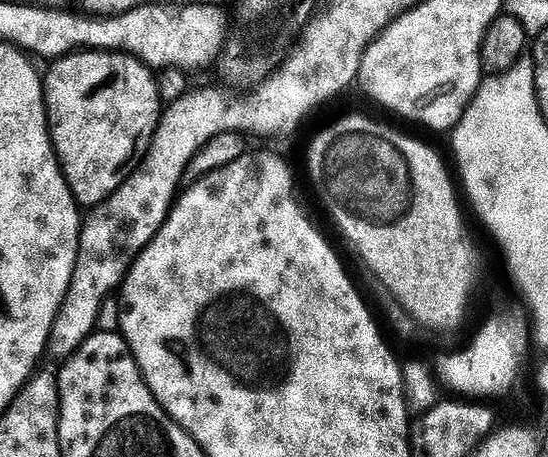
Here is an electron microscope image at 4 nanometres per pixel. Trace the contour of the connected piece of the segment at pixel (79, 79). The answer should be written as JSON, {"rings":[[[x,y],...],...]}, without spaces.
{"rings":[[[94,49],[64,55],[54,60],[50,67],[51,72],[45,75],[43,100],[47,102],[47,126],[51,128],[51,143],[59,159],[59,168],[67,178],[76,203],[87,209],[98,207],[127,180],[137,160],[146,156],[151,148],[151,138],[161,118],[156,76],[152,68],[131,55]]]}

